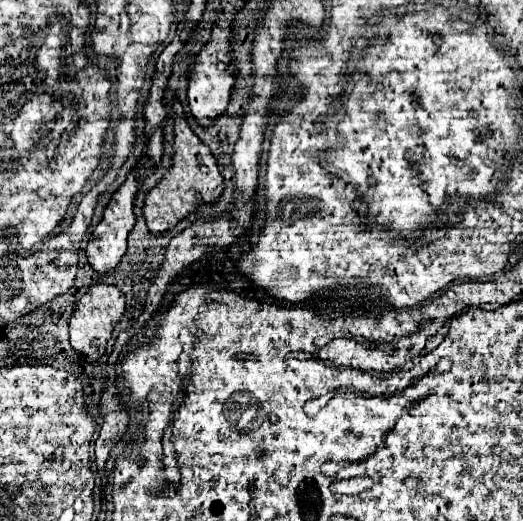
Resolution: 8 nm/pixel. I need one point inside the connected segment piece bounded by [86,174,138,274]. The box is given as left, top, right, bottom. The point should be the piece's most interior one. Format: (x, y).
(107, 246)

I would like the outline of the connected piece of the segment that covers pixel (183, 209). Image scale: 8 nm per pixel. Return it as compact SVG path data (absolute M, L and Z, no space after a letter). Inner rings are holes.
M180 116L176 118L174 132L176 132L174 166L170 168L166 178L148 194L144 206L144 218L152 234L172 230L180 220L188 218L202 204L216 204L224 190L224 178L218 170L216 158L212 156L208 146L190 130L190 126L184 120L180 120Z

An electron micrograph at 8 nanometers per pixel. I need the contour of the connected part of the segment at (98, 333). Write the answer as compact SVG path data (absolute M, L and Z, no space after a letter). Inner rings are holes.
M108 284L92 286L76 304L76 310L70 318L70 344L72 348L82 354L88 362L96 362L106 352L106 342L112 336L114 326L122 320L126 312L126 296L116 288Z

